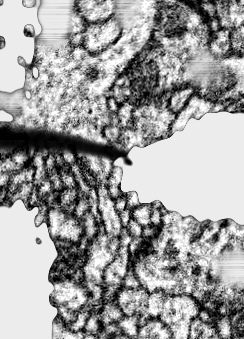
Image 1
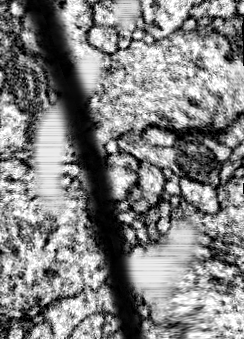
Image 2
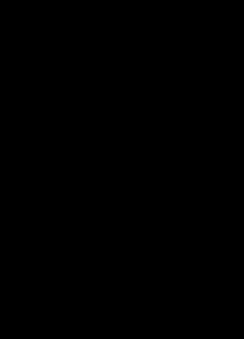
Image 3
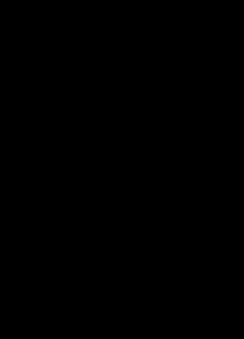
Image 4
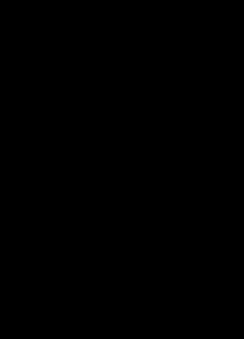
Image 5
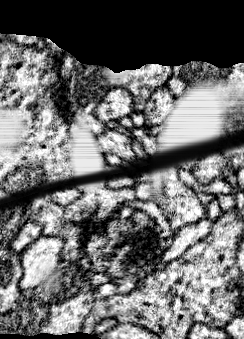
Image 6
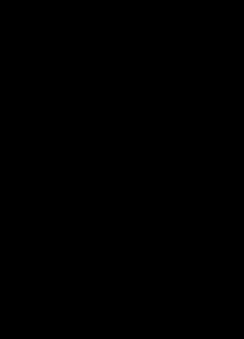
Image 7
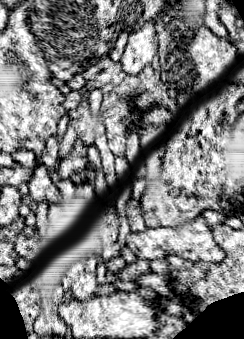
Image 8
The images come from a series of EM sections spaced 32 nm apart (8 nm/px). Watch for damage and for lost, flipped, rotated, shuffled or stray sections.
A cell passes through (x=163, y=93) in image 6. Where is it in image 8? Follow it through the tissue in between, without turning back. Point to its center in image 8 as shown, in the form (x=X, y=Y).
(x=28, y=246)

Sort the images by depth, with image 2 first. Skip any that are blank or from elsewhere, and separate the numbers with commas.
2, 1, 8, 6

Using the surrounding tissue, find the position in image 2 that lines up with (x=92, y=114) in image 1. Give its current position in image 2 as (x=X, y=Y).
(x=106, y=110)

